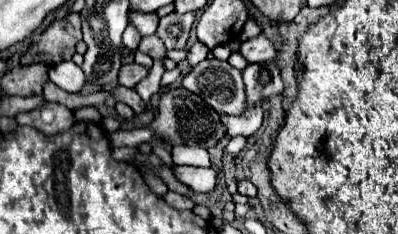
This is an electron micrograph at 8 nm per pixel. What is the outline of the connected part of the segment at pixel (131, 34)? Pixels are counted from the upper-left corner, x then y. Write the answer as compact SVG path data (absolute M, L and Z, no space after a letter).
M129 24L127 30L125 30L125 34L123 34L123 44L125 44L125 48L129 48L129 50L137 50L139 40L141 40L139 30L137 30L133 24Z

